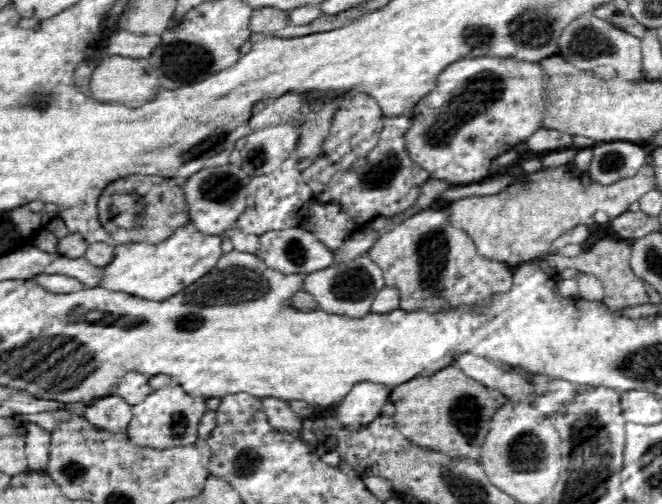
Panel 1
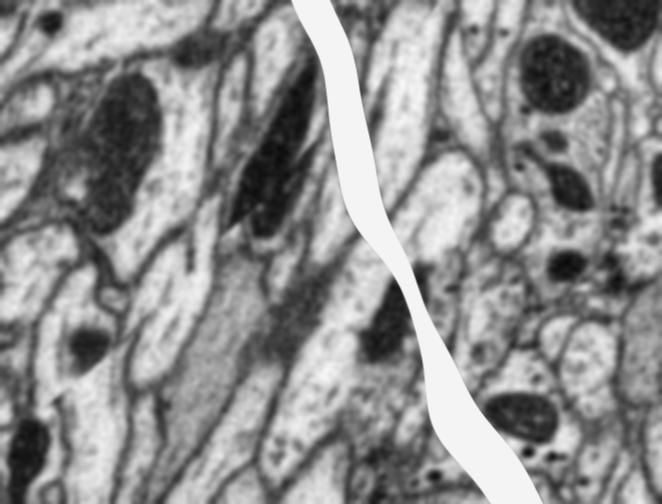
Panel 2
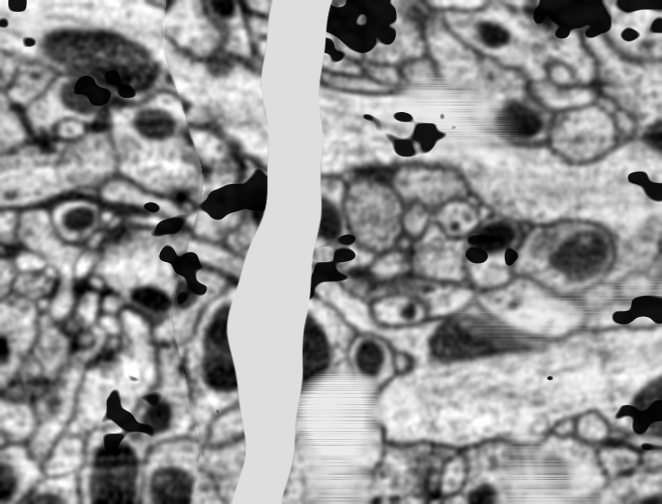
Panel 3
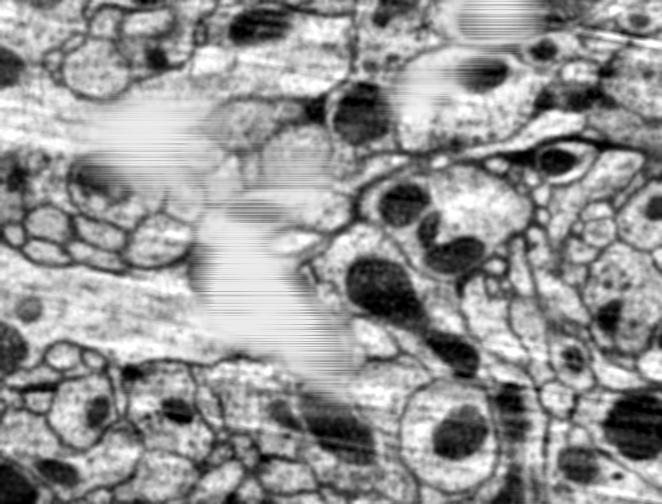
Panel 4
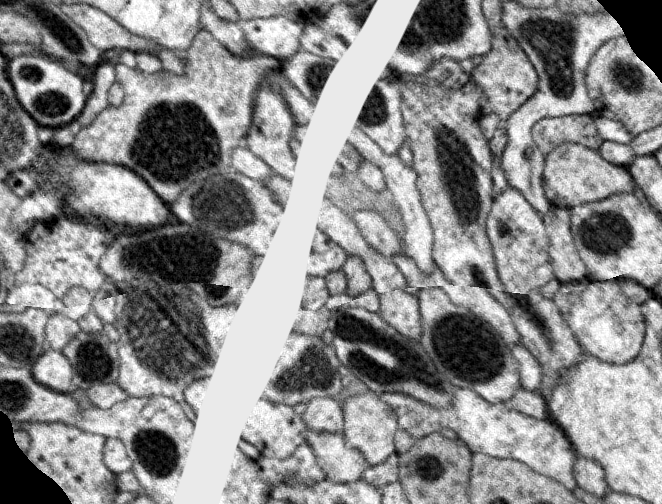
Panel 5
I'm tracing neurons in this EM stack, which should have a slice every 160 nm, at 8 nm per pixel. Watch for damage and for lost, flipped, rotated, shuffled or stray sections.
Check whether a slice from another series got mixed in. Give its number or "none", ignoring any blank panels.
2

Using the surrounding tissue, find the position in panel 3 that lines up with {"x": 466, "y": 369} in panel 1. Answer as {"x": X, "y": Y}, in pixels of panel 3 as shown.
{"x": 224, "y": 437}

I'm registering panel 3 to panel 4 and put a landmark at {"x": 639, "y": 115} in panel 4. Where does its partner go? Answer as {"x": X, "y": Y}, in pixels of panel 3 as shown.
{"x": 3, "y": 172}

